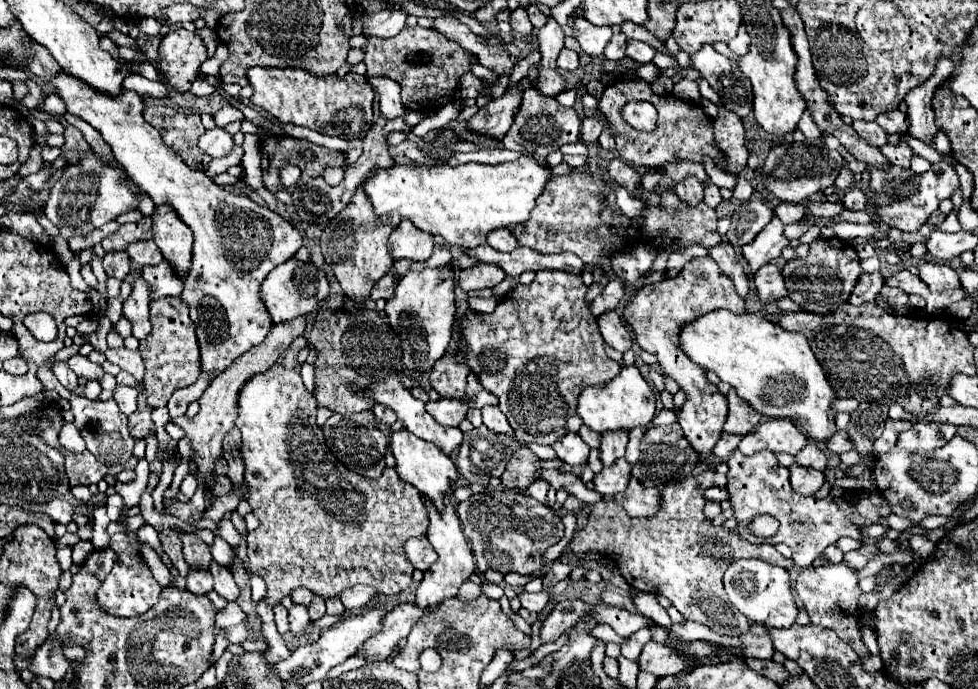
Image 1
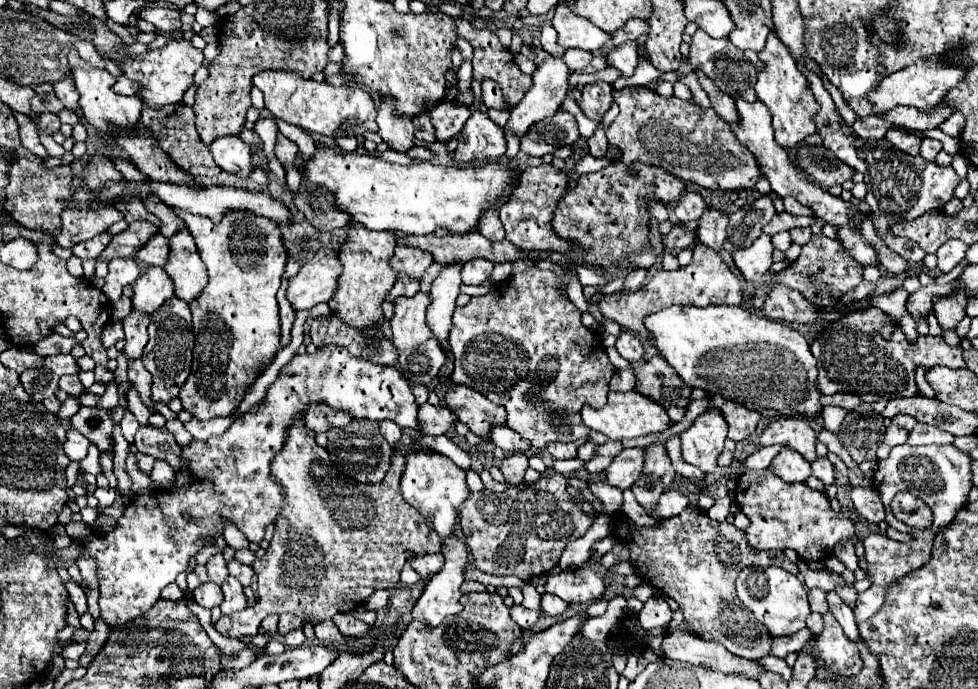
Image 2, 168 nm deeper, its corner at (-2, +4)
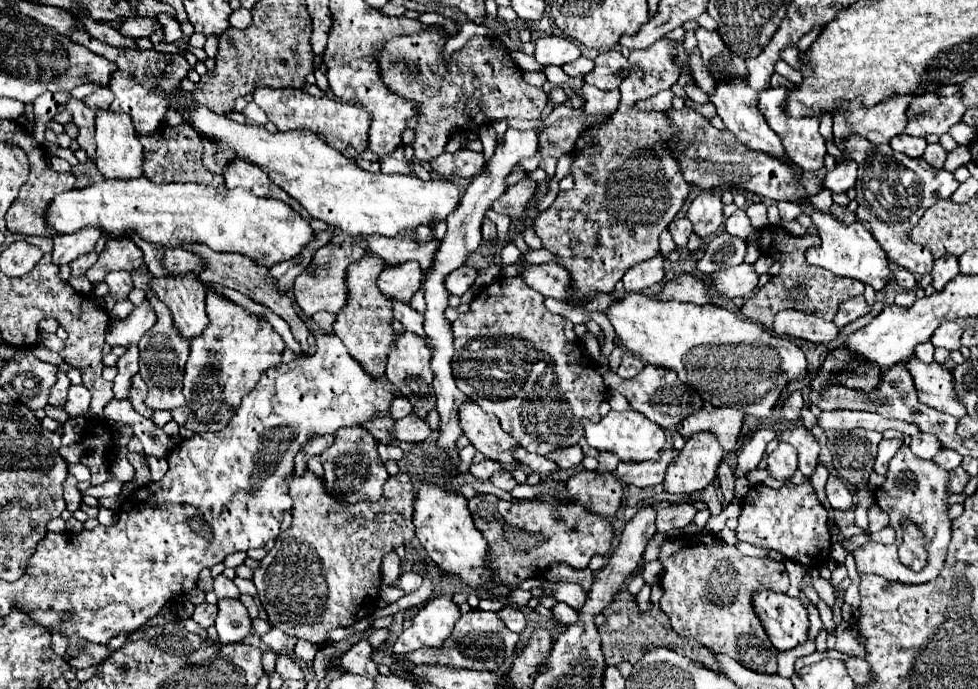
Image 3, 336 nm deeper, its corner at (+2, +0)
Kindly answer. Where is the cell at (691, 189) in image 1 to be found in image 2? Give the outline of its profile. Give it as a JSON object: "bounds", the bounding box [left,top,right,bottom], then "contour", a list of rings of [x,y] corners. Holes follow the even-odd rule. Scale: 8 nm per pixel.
{"bounds":[675,191,705,223],"contour":[[[687,191],[679,201],[677,201],[677,207],[675,207],[675,215],[679,219],[679,223],[687,223],[687,221],[695,221],[703,215],[703,209],[705,209],[705,201],[699,193],[691,193]]]}

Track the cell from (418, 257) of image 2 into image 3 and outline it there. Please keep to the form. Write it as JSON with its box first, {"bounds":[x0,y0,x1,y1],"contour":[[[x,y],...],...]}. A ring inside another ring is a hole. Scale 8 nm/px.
{"bounds":[377,261,423,301],"contour":[[[405,261],[403,265],[389,265],[377,279],[381,293],[395,297],[399,301],[409,301],[413,293],[419,291],[423,279],[423,271],[417,261]]]}

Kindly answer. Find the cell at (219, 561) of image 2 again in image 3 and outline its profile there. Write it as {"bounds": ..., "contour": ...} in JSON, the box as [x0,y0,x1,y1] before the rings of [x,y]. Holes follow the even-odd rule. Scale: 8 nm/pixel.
{"bounds":[213,573,239,599],"contour":[[[223,573],[213,579],[213,591],[215,591],[215,595],[217,595],[219,599],[225,599],[225,597],[239,597],[239,591],[237,591],[237,587],[233,585],[233,581],[227,579]]]}

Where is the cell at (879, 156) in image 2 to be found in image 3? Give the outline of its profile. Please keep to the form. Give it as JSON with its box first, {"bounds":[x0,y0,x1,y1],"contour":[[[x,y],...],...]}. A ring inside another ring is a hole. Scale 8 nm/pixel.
{"bounds":[827,137,957,275],"contour":[[[847,137],[847,141],[843,141],[845,149],[839,149],[835,145],[835,139],[827,141],[827,153],[835,157],[835,161],[855,161],[859,165],[859,177],[855,183],[857,189],[857,219],[863,221],[865,225],[869,225],[871,235],[879,241],[881,249],[887,253],[887,259],[893,261],[899,267],[909,269],[911,273],[917,275],[925,275],[931,271],[933,267],[933,257],[925,247],[915,245],[909,241],[909,231],[917,225],[919,217],[931,207],[935,205],[939,199],[949,199],[953,195],[953,191],[957,189],[957,181],[953,179],[953,173],[947,173],[945,169],[935,169],[931,165],[927,165],[923,159],[911,159],[903,153],[895,153],[889,145],[871,145],[871,141],[867,141],[865,137]]]}

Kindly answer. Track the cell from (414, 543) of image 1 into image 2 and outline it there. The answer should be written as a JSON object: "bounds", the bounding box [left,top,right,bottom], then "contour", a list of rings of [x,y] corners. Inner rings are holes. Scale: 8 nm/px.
{"bounds":[411,553,443,579],"contour":[[[435,553],[435,555],[427,555],[427,557],[419,557],[415,555],[413,561],[411,561],[413,569],[419,573],[421,579],[427,579],[429,575],[435,575],[441,571],[443,567],[443,555],[441,553]]]}

